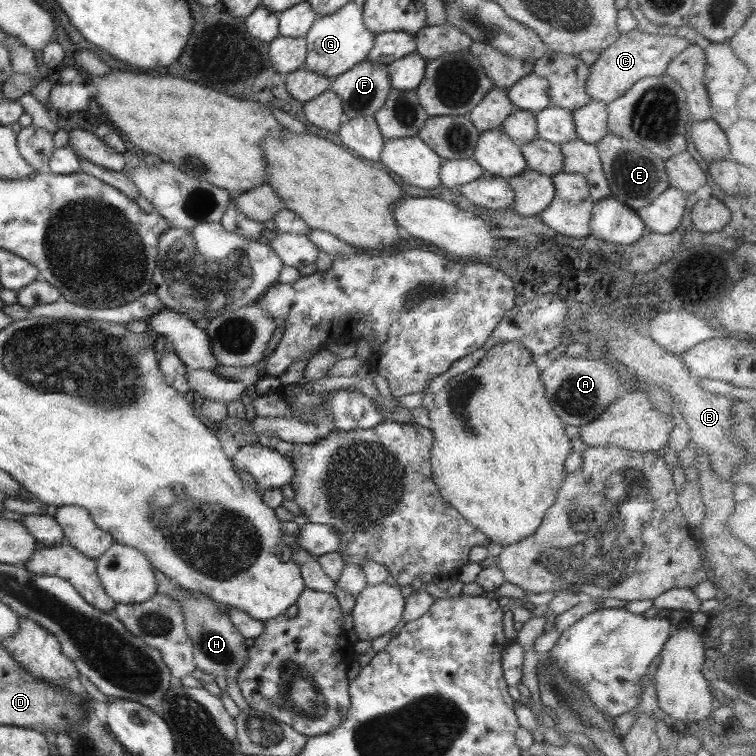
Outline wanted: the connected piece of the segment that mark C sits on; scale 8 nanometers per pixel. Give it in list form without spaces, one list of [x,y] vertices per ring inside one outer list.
[[[637,28],[620,35],[597,57],[597,60],[589,67],[589,74],[585,83],[586,93],[591,100],[599,102],[611,102],[619,98],[633,86],[634,82],[645,77],[661,76],[664,74],[667,63],[673,60],[688,44],[677,34],[647,34]]]

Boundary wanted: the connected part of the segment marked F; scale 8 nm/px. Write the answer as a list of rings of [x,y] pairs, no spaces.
[[[367,60],[338,74],[328,86],[341,99],[346,119],[375,114],[391,89],[386,65]]]

